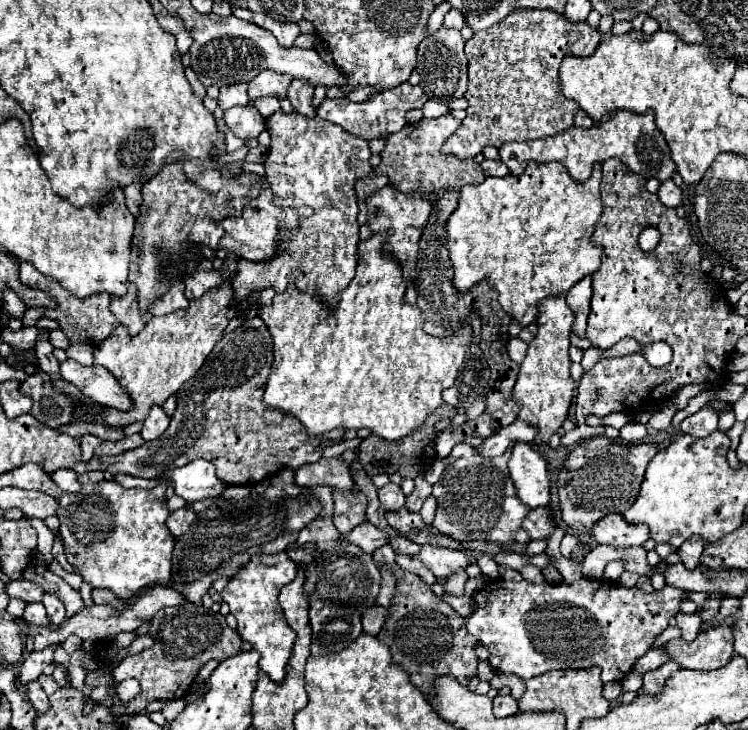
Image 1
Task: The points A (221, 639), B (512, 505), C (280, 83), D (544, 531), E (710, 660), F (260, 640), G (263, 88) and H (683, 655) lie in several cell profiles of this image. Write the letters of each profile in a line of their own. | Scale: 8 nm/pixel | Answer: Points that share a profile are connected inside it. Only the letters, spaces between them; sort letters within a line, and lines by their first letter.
A
B
C G
D
E H
F

